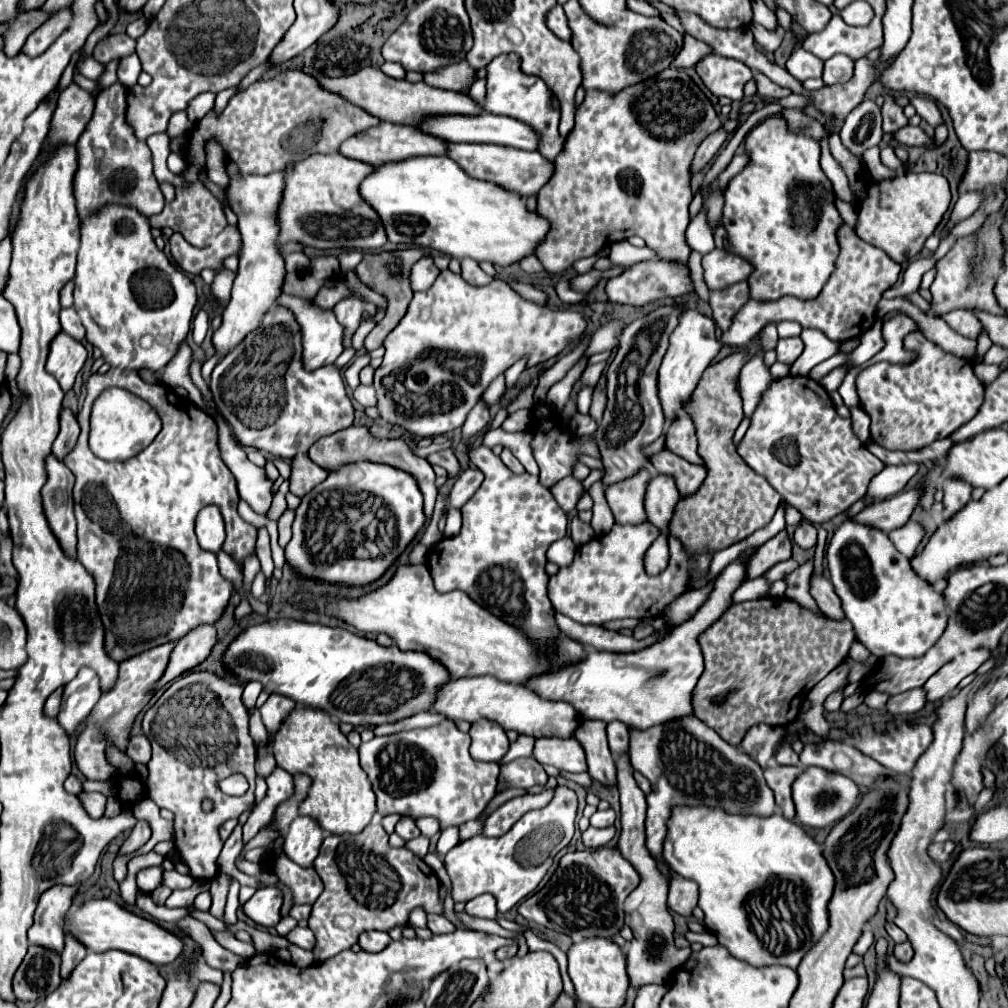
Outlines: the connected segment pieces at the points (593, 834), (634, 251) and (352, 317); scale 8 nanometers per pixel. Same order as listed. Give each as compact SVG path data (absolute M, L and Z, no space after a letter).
M609 826L605 830L597 830L597 828L589 828L587 832L583 832L583 844L589 848L589 850L597 850L601 846L607 846L613 836L615 836L617 828L615 826Z
M627 240L625 242L619 242L619 244L613 244L611 246L611 254L609 254L609 260L613 264L625 264L625 266L631 266L635 262L641 262L641 260L647 260L647 258L655 258L657 252L651 250L651 248L635 248L631 246Z
M351 294L349 298L343 298L343 300L335 306L335 316L337 316L337 320L345 326L345 348L351 346L351 336L353 336L353 332L357 330L363 312L375 314L375 304L365 302L365 300L359 298L357 294Z

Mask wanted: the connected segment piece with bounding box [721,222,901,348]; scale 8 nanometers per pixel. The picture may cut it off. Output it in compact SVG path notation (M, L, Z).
M845 222L839 226L837 240L841 252L835 262L835 270L817 298L801 300L795 296L783 296L779 300L749 300L733 318L733 326L727 332L723 332L721 342L733 348L743 348L747 346L747 340L751 340L755 332L759 332L765 324L783 322L783 320L795 320L803 328L821 330L827 338L837 342L853 340L865 334L875 322L881 294L897 282L901 266L891 258L887 258L883 250L865 244Z

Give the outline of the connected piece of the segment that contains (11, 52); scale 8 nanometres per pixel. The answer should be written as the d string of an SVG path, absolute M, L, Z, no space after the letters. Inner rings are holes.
M29 12L23 14L23 16L3 34L3 38L5 38L5 48L3 48L3 52L5 52L7 56L17 56L19 50L23 48L25 40L27 40L27 36L31 34L31 30L35 30L41 22L45 22L45 16L43 16L43 14L41 14L41 16L29 16Z

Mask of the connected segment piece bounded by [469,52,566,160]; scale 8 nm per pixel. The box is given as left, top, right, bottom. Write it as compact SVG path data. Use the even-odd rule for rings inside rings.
M501 54L497 58L493 58L487 66L487 98L486 96L486 78L477 80L469 90L469 95L481 106L485 102L485 110L491 114L501 114L501 116L509 116L509 118L517 118L529 126L533 126L541 136L543 136L543 146L541 146L541 154L545 158L557 158L563 150L565 138L559 133L559 106L555 106L555 96L549 90L549 86L537 78L537 76L529 76L521 70L521 60L517 54Z

